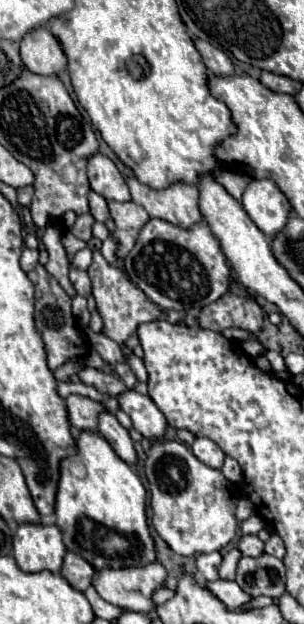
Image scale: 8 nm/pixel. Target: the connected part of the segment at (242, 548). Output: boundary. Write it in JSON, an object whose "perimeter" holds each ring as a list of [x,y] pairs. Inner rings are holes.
{"perimeter":[[[253,534],[239,536],[237,542],[235,542],[235,546],[239,546],[239,552],[243,556],[253,556],[255,558],[255,556],[263,554],[263,542],[257,536],[253,536]]]}

